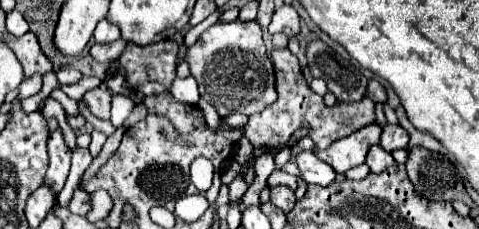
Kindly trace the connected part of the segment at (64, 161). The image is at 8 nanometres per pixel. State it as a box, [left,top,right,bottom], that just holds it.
[45,129,71,191]

